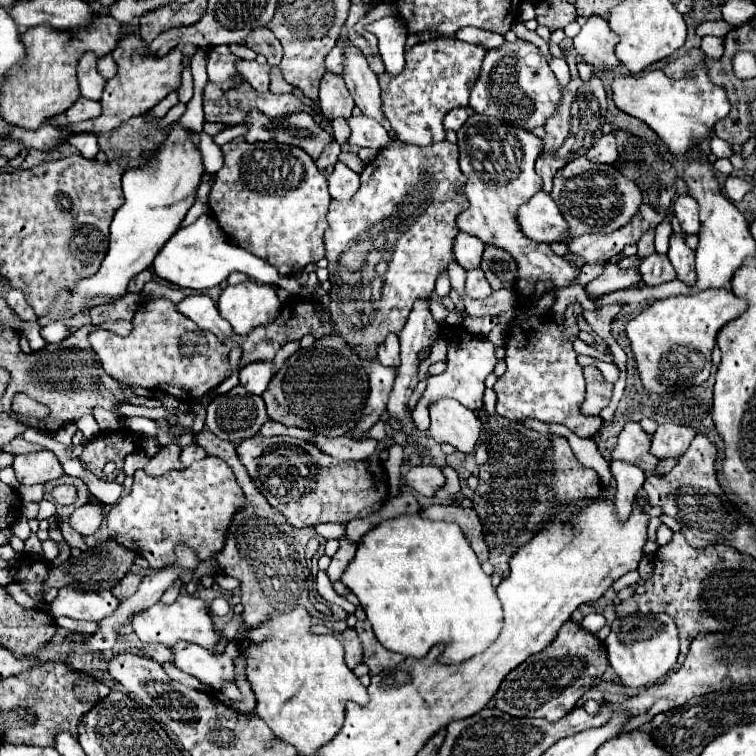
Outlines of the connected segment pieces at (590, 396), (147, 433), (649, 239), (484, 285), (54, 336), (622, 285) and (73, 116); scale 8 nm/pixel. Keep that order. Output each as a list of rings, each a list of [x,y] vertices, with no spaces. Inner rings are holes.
[[[595,365],[585,367],[585,379],[587,379],[587,395],[581,405],[581,411],[585,411],[587,415],[599,415],[599,411],[611,399],[613,383],[607,383]]]
[[[130,416],[125,418],[126,428],[145,437],[156,437],[157,428],[154,420],[142,416]]]
[[[647,231],[645,237],[639,239],[639,251],[637,251],[637,257],[643,259],[643,257],[655,253],[655,247],[653,247],[653,235],[655,235],[655,231]]]
[[[481,269],[477,271],[467,271],[467,283],[465,283],[465,293],[471,297],[471,299],[487,299],[493,289],[489,287],[485,275]]]
[[[67,319],[65,321],[53,321],[53,323],[49,323],[49,325],[45,325],[43,329],[41,329],[41,337],[47,341],[47,343],[59,343],[59,341],[63,341],[65,337],[67,337]]]
[[[607,263],[605,265],[605,273],[597,279],[593,279],[585,289],[591,295],[605,295],[605,293],[613,293],[619,289],[627,289],[633,285],[641,283],[641,273],[639,269],[621,269],[617,263]]]
[[[79,97],[77,103],[73,107],[69,107],[65,113],[61,115],[55,115],[49,119],[49,123],[53,127],[69,127],[73,123],[79,123],[79,121],[87,121],[87,119],[95,119],[101,115],[101,105],[97,101],[91,101],[91,99],[85,99],[85,97]]]

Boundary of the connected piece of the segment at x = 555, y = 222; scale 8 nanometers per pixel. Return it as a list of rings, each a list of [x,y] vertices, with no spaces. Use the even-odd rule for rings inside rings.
[[[545,191],[535,193],[529,203],[521,205],[517,219],[519,219],[521,231],[537,243],[571,241],[567,221],[563,219],[551,195]]]

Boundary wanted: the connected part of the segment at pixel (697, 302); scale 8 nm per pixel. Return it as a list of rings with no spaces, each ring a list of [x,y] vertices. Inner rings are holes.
[[[705,289],[695,295],[675,295],[659,299],[635,319],[631,319],[625,333],[631,341],[637,359],[637,371],[647,391],[665,395],[673,385],[679,385],[679,381],[683,381],[687,367],[691,371],[695,369],[695,375],[699,371],[701,379],[707,379],[713,365],[711,353],[715,349],[715,337],[719,329],[727,321],[737,319],[745,309],[747,301],[737,297],[733,291]]]

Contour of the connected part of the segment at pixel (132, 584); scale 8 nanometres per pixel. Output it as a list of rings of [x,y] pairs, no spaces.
[[[127,573],[127,575],[123,577],[123,581],[119,581],[119,583],[111,589],[111,593],[113,593],[119,601],[123,601],[123,599],[131,597],[131,595],[137,591],[139,581],[141,581],[141,575],[139,575],[139,573]]]

